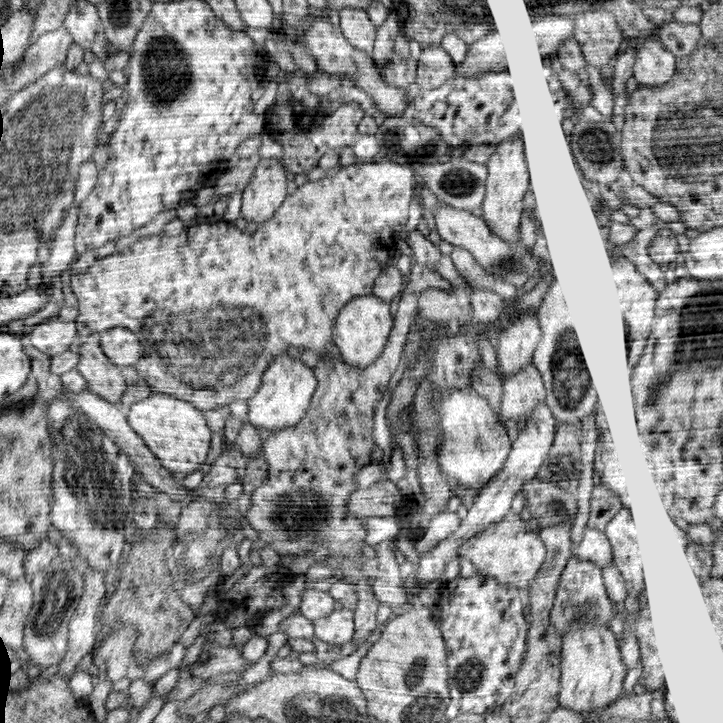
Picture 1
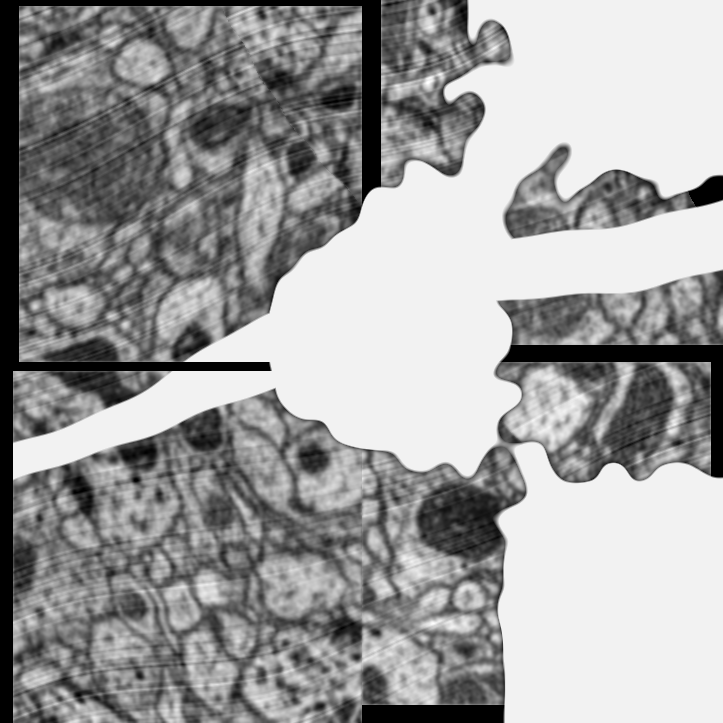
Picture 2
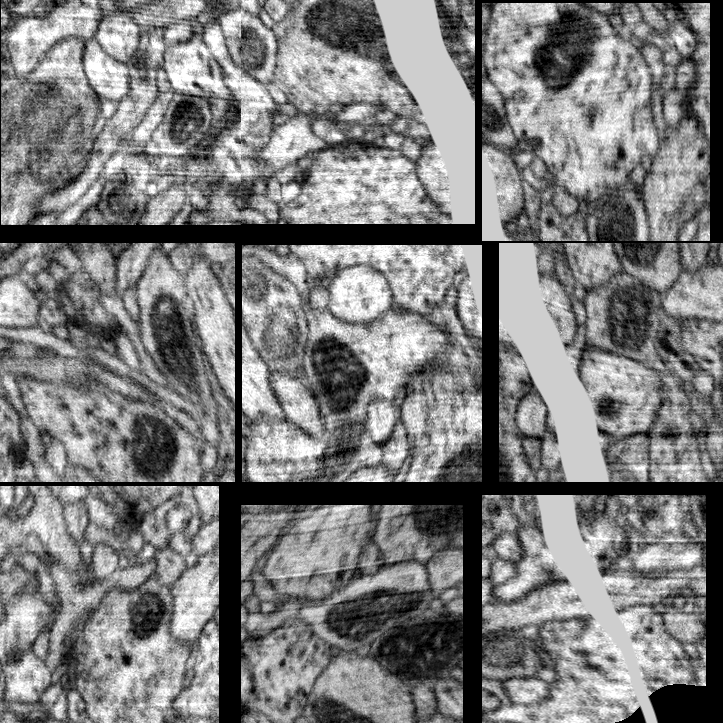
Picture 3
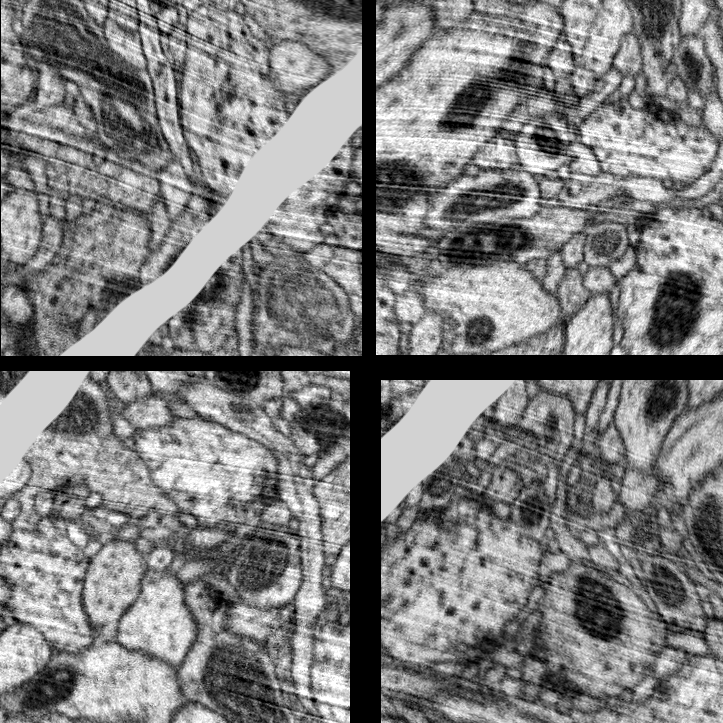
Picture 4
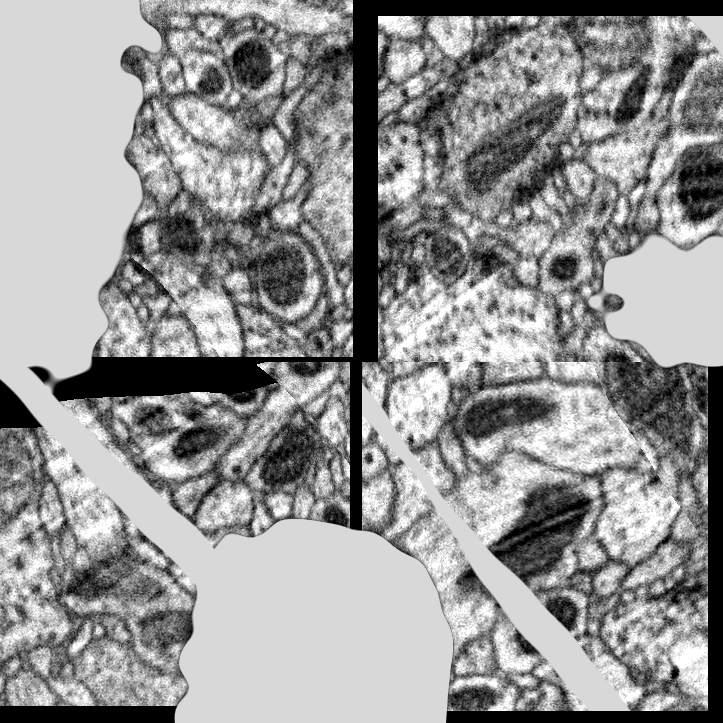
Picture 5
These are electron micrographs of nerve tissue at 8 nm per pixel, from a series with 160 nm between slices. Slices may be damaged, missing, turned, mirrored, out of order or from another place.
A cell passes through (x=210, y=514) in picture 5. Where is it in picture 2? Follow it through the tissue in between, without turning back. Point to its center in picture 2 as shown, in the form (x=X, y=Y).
(x=189, y=20)

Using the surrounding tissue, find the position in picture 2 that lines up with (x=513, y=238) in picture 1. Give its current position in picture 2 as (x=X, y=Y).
(x=252, y=226)

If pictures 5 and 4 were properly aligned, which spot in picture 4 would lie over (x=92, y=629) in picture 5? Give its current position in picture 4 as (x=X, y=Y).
(x=52, y=88)

